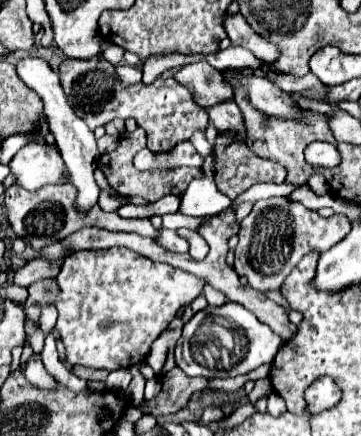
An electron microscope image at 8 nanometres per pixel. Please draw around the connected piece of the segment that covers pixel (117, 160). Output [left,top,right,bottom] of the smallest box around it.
[98,128,202,196]

